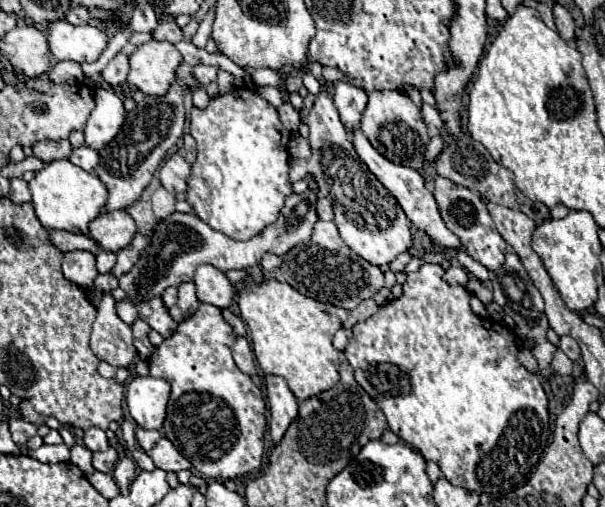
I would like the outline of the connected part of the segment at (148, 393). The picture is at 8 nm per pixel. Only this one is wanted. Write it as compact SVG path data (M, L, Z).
M135 375L125 385L125 399L127 409L139 427L161 429L169 401L169 383L165 379Z

